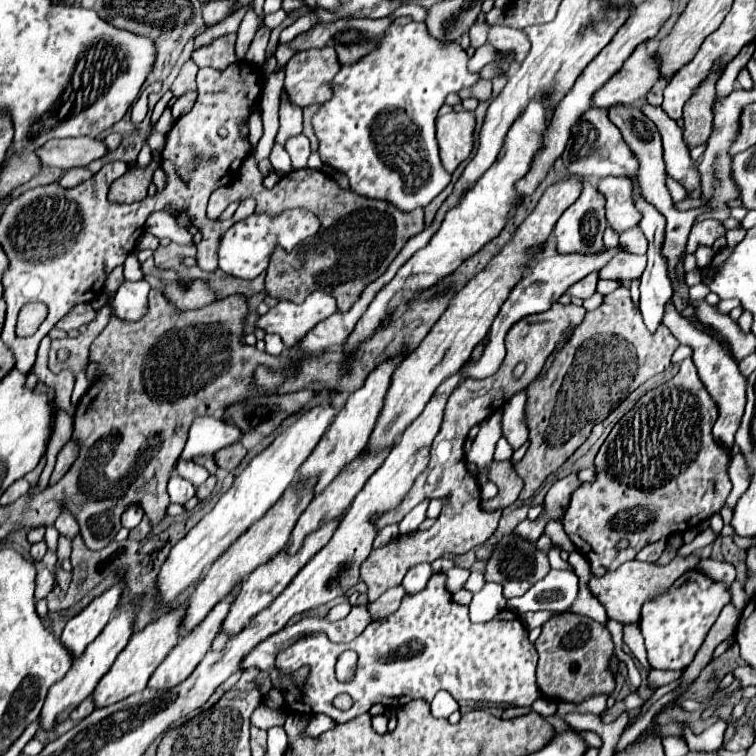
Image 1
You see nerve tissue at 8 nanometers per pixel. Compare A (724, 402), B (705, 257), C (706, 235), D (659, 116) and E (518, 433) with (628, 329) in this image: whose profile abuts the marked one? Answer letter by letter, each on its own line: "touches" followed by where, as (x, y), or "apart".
A: touches (671, 332)
B: apart
C: apart
D: apart
E: touches (526, 414)

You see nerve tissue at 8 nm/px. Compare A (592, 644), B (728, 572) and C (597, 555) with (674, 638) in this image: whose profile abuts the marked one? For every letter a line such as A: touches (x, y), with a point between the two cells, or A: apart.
A: apart
B: touches (711, 577)
C: apart

